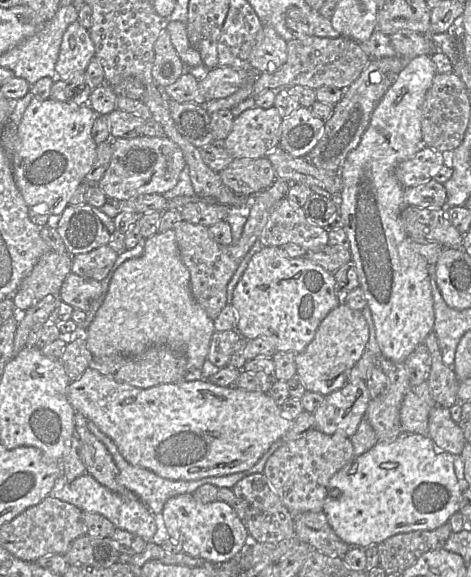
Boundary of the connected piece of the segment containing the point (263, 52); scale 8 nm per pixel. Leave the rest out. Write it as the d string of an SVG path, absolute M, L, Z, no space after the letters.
M263 25L249 56L249 65L257 73L273 73L287 60L287 42L270 25Z

